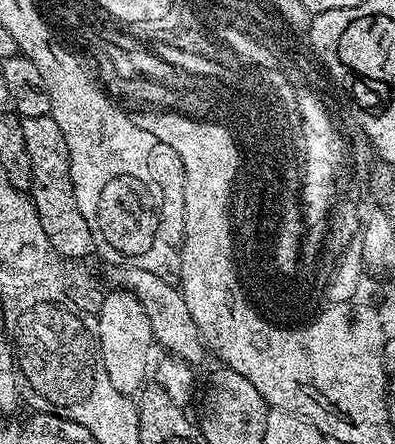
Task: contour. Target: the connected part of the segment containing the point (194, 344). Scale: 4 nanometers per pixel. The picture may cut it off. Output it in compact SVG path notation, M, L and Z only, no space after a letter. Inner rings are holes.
M114 267L111 270L112 285L120 286L136 296L137 302L145 310L149 318L151 335L163 348L168 348L174 359L182 360L184 364L198 366L205 357L205 345L197 330L197 322L193 322L193 314L189 314L189 306L185 306L182 291L175 284L157 278L157 274L149 274L149 270L137 270L136 267Z

